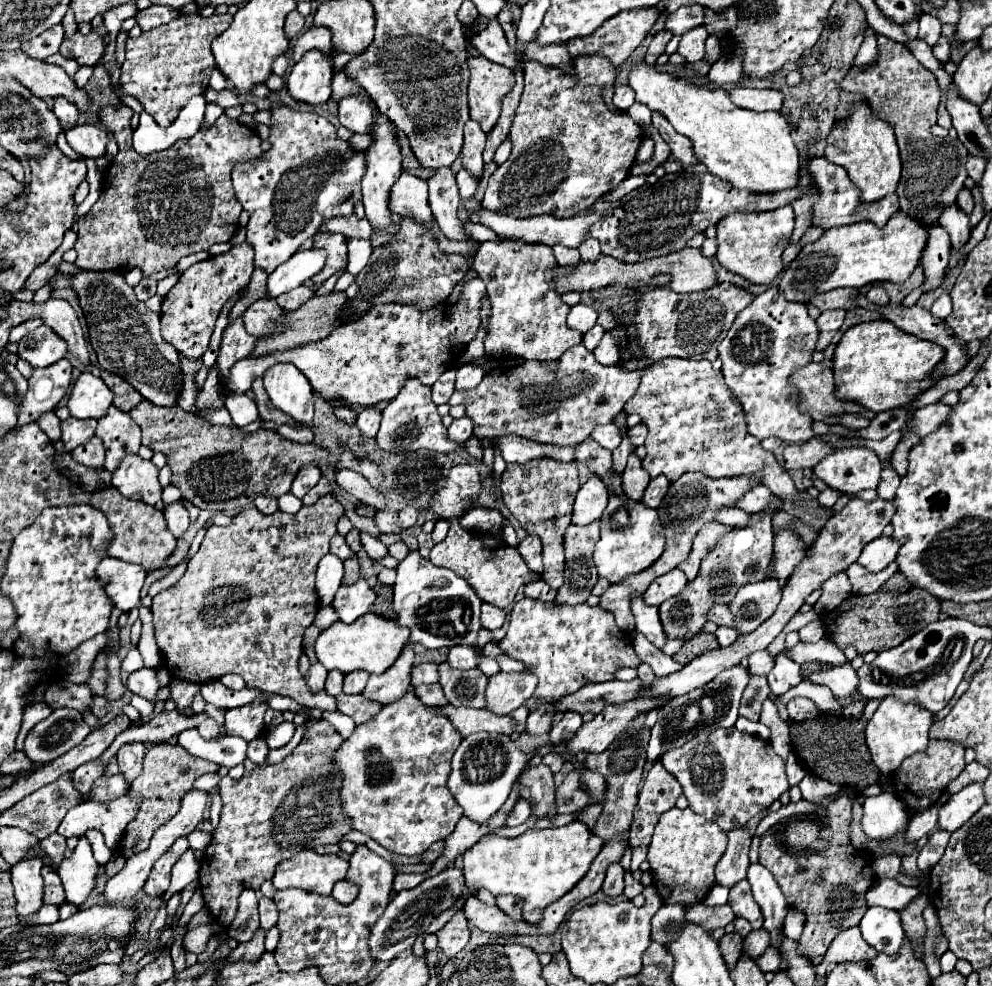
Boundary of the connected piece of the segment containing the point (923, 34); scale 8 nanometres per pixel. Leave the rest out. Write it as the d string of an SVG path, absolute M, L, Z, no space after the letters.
M931 14L919 16L919 38L925 40L929 46L933 46L941 36L941 22Z

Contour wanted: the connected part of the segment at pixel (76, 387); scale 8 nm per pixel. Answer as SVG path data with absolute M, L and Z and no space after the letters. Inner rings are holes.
M83 372L73 384L67 408L75 418L101 418L113 402L113 392L91 372Z

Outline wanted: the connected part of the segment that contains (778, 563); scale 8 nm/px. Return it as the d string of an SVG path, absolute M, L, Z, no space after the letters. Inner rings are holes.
M783 530L775 536L775 578L781 582L781 586L785 586L785 578L789 578L789 574L793 572L793 568L797 566L797 562L801 562L801 558L805 558L805 546L803 542L797 538L797 534L793 534L791 530Z

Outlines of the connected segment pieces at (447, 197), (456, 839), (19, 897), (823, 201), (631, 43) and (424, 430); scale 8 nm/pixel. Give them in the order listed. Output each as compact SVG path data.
M443 166L429 178L429 206L439 228L449 240L469 240L463 232L463 222L457 218L457 206L461 198L455 184L455 174L451 168Z
M521 778L515 780L513 790L505 802L505 806L501 806L501 810L497 810L497 814L493 814L493 818L489 818L489 822L485 824L477 824L469 818L461 818L455 826L455 830L445 838L445 848L443 854L433 862L433 866L425 872L427 876L437 876L441 870L445 870L457 856L461 856L465 850L469 850L475 842L479 842L483 836L491 834L495 828L505 826L509 812L513 810L515 802L519 800L519 786L521 786Z
M29 850L21 862L11 866L17 914L21 918L35 914L43 906L41 868L43 868L43 862L41 862L41 858L37 858L35 850Z
M823 156L821 158L811 158L809 170L811 170L813 180L815 180L815 184L819 188L819 194L821 194L819 202L813 206L813 224L815 226L821 226L821 228L827 230L827 228L835 228L835 226L845 226L845 224L855 224L855 222L869 220L875 226L883 228L887 224L887 220L899 210L897 194L891 194L889 198L881 198L881 202L871 202L871 204L861 202L859 200L861 194L859 194L857 186L853 186L853 182L845 174L845 170L837 164L831 164Z
M645 8L645 10L629 10L629 12L621 12L613 18L609 18L609 22L605 22L605 26L599 26L597 32L585 36L585 38L575 38L565 42L571 58L579 58L579 56L605 56L611 60L613 66L623 64L631 52L639 46L639 42L647 36L647 32L651 30L651 26L655 24L659 12L655 8Z
M407 378L401 392L389 402L389 406L381 412L381 428L375 436L379 448L387 452L409 452L409 450L435 450L435 452L453 452L463 444L449 442L445 434L445 426L441 422L441 416L437 414L437 406L431 400L431 386L421 384L419 378Z

